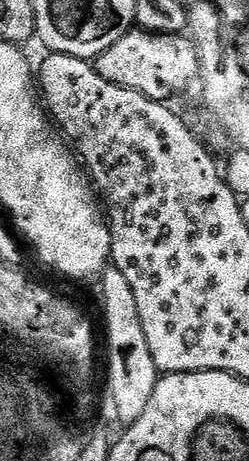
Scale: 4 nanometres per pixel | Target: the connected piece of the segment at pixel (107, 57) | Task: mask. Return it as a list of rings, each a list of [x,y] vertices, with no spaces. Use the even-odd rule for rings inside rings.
[[[143,29],[127,31],[94,60],[96,72],[114,85],[134,89],[154,101],[172,101],[192,82],[200,79],[199,53],[191,38],[183,34],[156,34]]]

